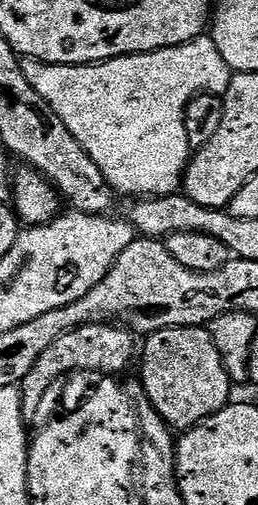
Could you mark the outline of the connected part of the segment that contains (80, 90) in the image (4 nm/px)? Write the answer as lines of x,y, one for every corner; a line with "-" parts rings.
205,34
174,48
160,48
158,52
138,52
136,56
117,56
113,60
102,60
99,64
45,64
41,60
25,58
22,59
21,69
23,74
27,74
27,82
31,82
31,86
35,86
35,90
51,106
51,110
55,110
55,114
59,114
59,118
63,118
63,126
67,126
67,130
71,130
71,134
75,134
75,138
83,146
83,150
87,150
87,154
91,154
95,166
99,166
99,170
105,176
106,185
112,188
114,193
121,195
122,192
125,196
133,196
132,198
172,196
182,191
185,166
189,163
191,155
191,149
187,142
187,126
185,125
187,106
191,102
191,98
201,95
203,92
209,92
212,96
221,96
229,89
231,79
231,69
227,66
227,62
223,62
223,54
219,54
215,42

